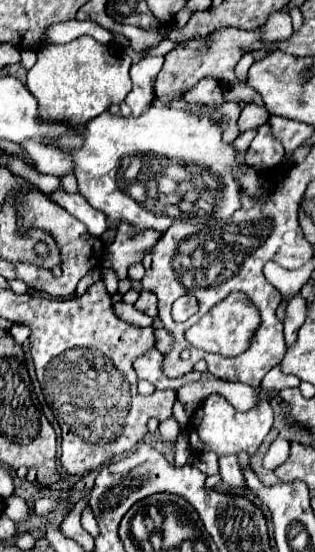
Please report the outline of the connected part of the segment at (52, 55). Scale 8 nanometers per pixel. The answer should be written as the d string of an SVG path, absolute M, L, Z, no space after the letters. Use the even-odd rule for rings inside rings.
M81 36L69 44L49 44L37 52L37 62L27 72L27 88L39 104L39 118L51 124L69 124L69 130L53 146L64 151L81 147L85 124L103 114L111 104L121 104L131 92L131 56L123 50L121 44L99 44L91 36Z

